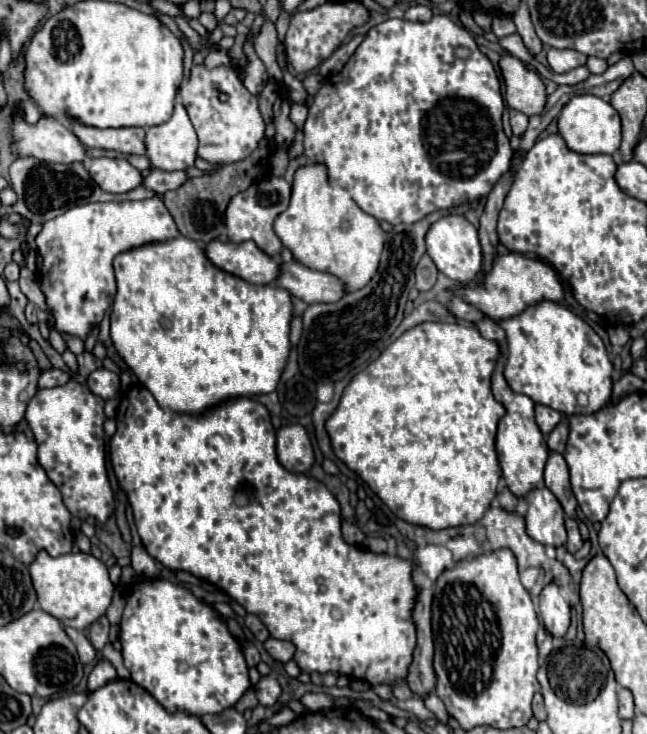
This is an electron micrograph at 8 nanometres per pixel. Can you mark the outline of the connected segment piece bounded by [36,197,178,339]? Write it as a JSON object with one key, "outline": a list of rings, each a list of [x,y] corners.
{"outline":[[[160,197],[122,203],[88,203],[46,221],[36,237],[38,251],[44,257],[38,281],[54,311],[56,329],[86,339],[92,325],[102,321],[104,311],[116,295],[112,259],[122,251],[148,243],[164,243],[174,237],[178,237],[178,227]]]}

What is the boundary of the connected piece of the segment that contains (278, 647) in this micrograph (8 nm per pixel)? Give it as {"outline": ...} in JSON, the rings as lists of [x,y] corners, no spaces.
{"outline":[[[272,637],[268,641],[264,641],[264,649],[268,651],[268,655],[272,659],[282,661],[282,663],[290,661],[294,655],[294,645],[290,641],[280,641],[280,639],[272,639]]]}

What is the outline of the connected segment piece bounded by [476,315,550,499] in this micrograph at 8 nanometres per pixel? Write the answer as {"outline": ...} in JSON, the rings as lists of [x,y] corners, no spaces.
{"outline":[[[486,315],[476,323],[476,327],[486,339],[498,341],[500,349],[502,349],[502,357],[498,359],[498,367],[496,367],[496,371],[492,375],[494,397],[506,407],[506,415],[498,423],[496,451],[498,451],[498,461],[500,461],[500,467],[502,467],[502,477],[504,477],[508,489],[518,499],[524,499],[532,489],[536,489],[542,483],[544,465],[548,461],[550,449],[548,449],[548,445],[544,441],[544,435],[540,433],[536,421],[534,421],[534,401],[530,397],[526,397],[526,395],[518,395],[518,393],[510,391],[508,383],[504,381],[504,375],[502,375],[502,369],[504,369],[504,363],[506,363],[506,333],[504,333],[504,329]]]}

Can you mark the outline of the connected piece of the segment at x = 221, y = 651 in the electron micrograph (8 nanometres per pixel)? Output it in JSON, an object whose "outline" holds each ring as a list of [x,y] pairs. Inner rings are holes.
{"outline":[[[138,579],[130,591],[126,609],[120,621],[120,643],[124,665],[132,681],[144,687],[168,711],[184,711],[194,717],[222,713],[238,703],[250,687],[248,667],[238,641],[228,633],[222,617],[210,607],[200,603],[190,591],[172,585],[166,579]]]}

